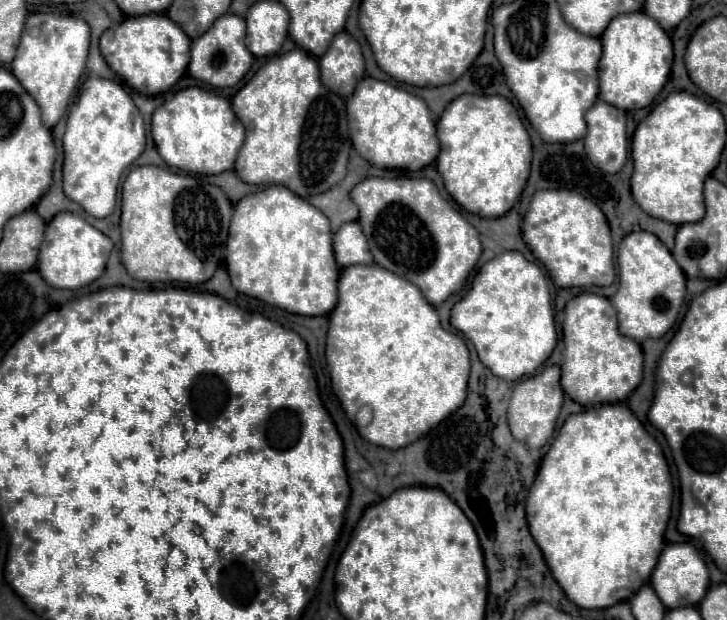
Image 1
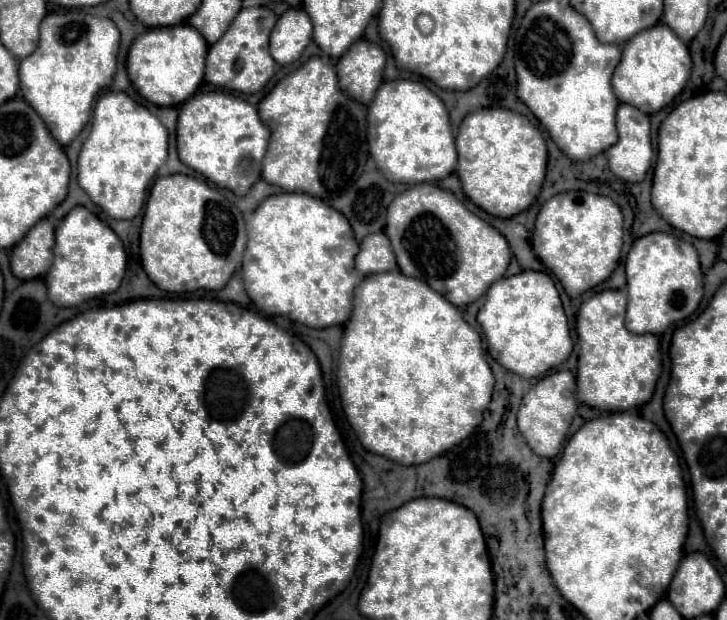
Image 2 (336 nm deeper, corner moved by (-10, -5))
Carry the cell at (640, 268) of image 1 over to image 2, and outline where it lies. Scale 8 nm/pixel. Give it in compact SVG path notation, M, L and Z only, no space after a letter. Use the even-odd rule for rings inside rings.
M651 232L633 242L633 248L627 256L627 316L625 328L633 334L663 334L671 324L689 318L703 296L703 272L695 248L671 234Z

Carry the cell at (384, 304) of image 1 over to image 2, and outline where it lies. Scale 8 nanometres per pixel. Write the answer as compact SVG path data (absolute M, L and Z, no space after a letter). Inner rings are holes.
M401 272L367 276L355 288L353 314L343 327L338 364L336 376L343 410L357 434L357 440L345 440L345 445L361 442L365 450L393 462L419 464L467 438L483 420L495 384L477 330L463 320L451 302L431 290L427 282L403 276Z

